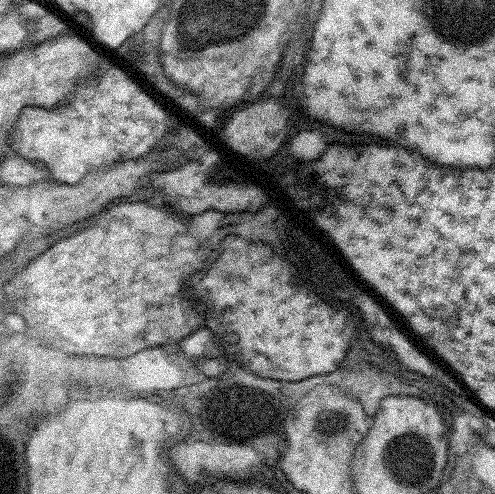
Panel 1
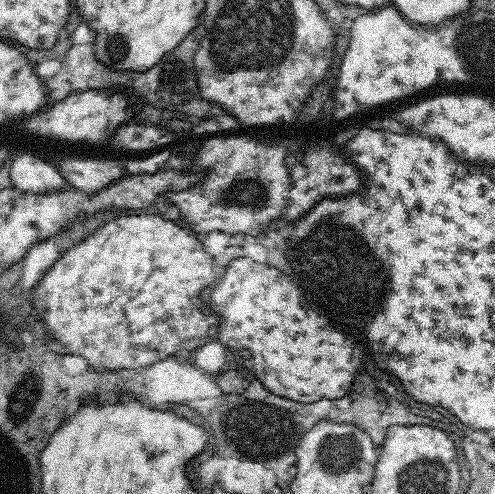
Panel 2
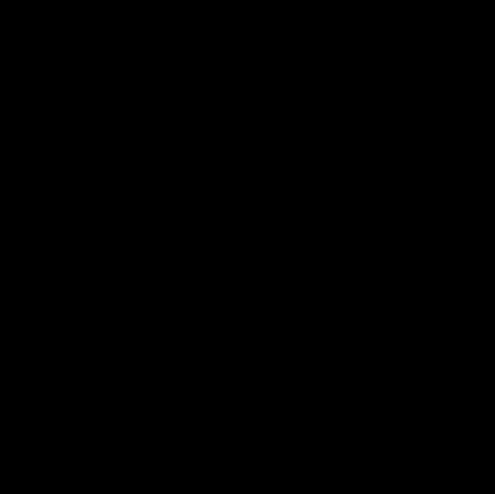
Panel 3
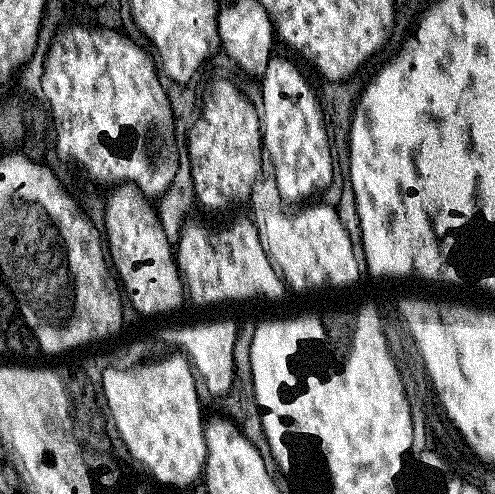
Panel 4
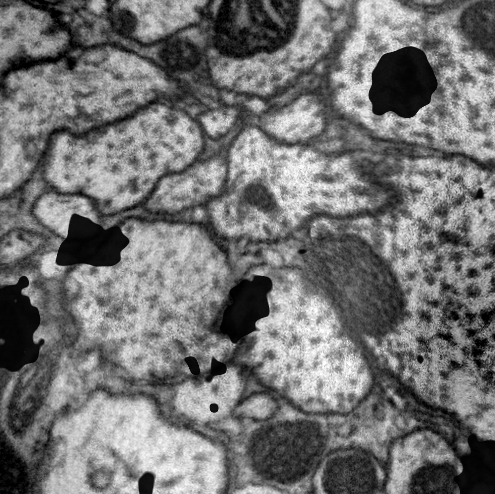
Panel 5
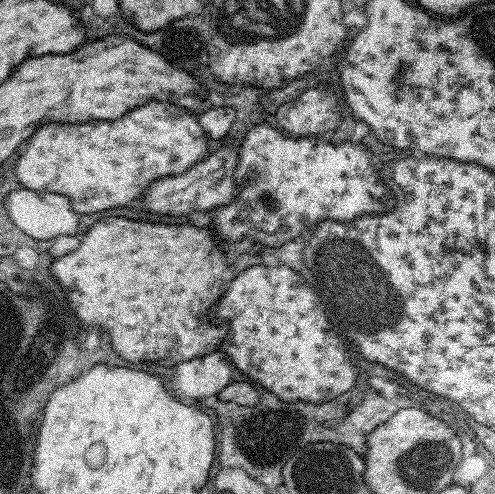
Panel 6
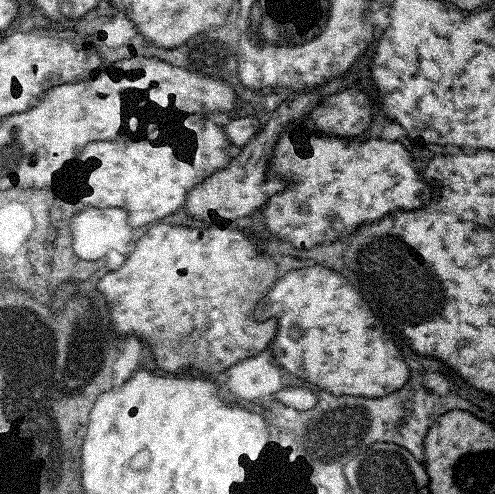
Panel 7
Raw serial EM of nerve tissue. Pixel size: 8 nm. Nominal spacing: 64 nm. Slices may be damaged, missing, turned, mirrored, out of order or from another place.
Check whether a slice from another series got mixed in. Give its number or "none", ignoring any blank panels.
4

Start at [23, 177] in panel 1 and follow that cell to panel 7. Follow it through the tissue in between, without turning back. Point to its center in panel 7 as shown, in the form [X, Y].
[94, 232]

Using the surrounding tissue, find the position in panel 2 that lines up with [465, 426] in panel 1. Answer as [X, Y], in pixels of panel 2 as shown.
[475, 453]

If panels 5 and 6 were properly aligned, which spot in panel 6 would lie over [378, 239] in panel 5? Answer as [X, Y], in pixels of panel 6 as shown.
[371, 241]

